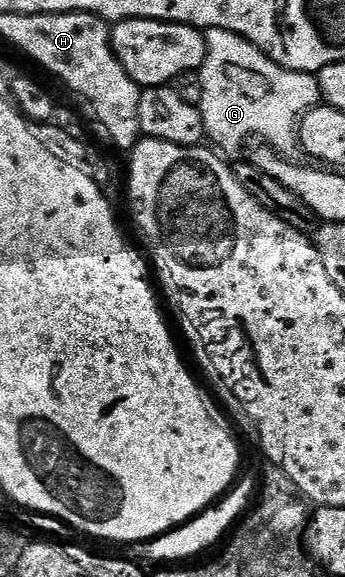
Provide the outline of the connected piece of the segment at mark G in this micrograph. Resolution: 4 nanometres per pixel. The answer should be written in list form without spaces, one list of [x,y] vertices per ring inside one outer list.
[[[210,29],[207,36],[207,56],[199,71],[203,92],[199,111],[203,114],[203,130],[206,138],[224,152],[235,151],[246,139],[256,135],[266,146],[275,148],[284,157],[294,156],[300,150],[300,120],[320,102],[318,78],[306,71],[290,71],[277,65],[264,51],[243,39],[237,33],[225,29]]]

